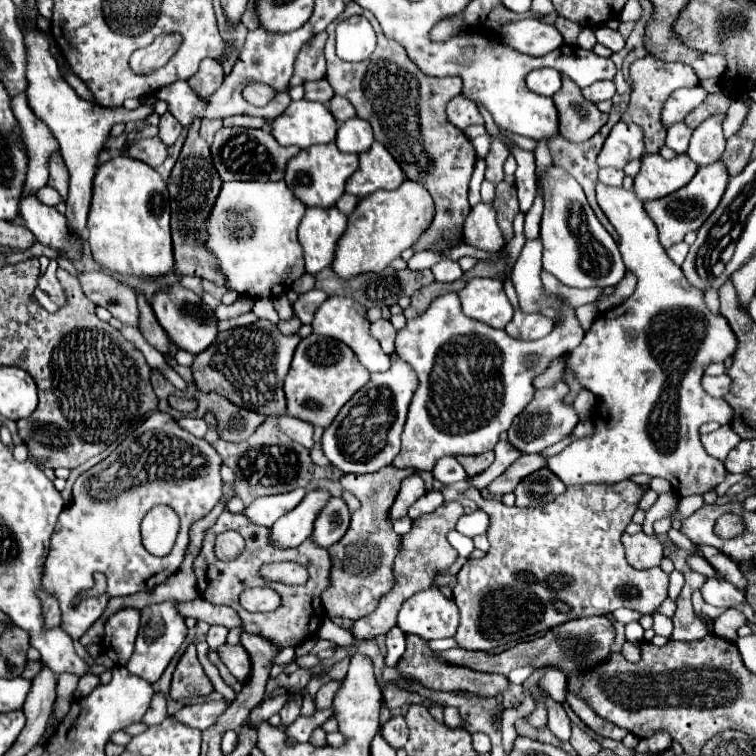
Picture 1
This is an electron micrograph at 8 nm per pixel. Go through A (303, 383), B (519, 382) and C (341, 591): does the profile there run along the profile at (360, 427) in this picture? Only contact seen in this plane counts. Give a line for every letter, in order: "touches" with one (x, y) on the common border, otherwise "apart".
A: touches (348, 400)
B: touches (410, 400)
C: touches (367, 473)

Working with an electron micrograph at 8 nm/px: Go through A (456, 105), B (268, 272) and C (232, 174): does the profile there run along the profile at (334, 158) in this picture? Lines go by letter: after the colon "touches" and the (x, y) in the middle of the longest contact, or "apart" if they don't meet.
A: apart
B: touches (294, 194)
C: touches (286, 162)

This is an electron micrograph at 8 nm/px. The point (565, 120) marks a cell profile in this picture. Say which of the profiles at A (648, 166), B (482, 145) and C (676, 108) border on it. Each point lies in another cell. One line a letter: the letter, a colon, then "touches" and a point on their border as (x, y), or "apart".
A: apart
B: apart
C: apart

